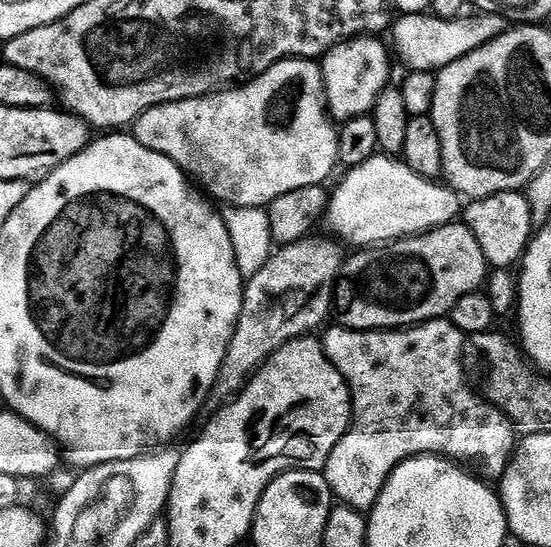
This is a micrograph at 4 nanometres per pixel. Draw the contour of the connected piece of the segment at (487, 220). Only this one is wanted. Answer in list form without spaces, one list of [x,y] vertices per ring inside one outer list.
[[[514,189],[469,200],[462,213],[462,221],[474,239],[478,239],[478,247],[482,247],[482,255],[493,270],[508,269],[511,265],[513,268],[524,256],[534,232],[534,218],[528,198],[523,192]]]

